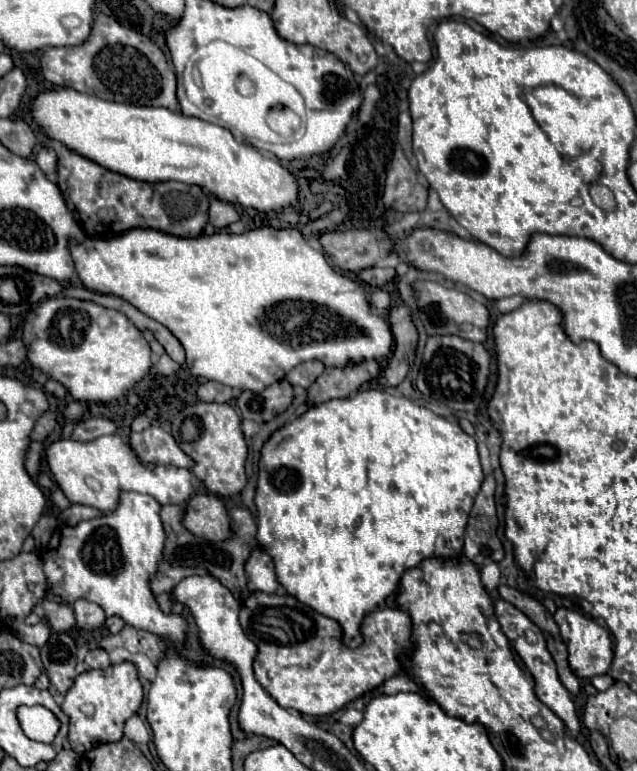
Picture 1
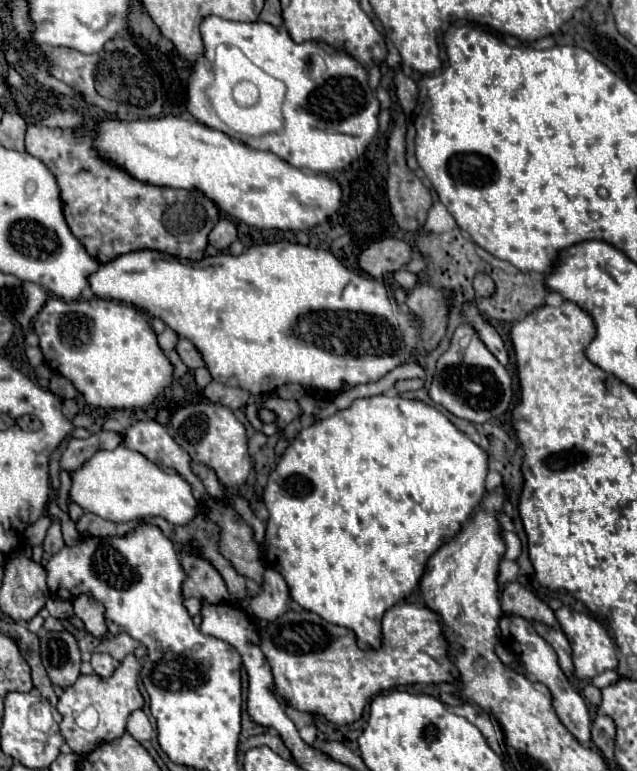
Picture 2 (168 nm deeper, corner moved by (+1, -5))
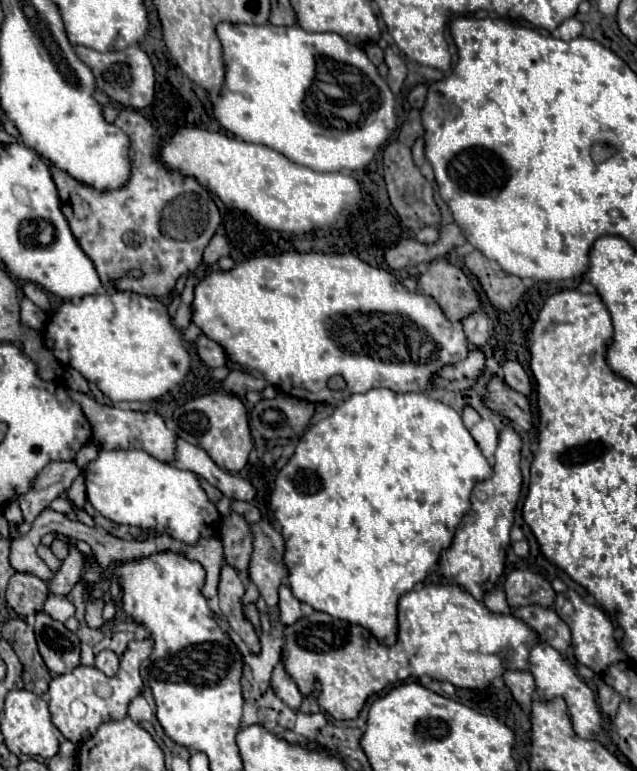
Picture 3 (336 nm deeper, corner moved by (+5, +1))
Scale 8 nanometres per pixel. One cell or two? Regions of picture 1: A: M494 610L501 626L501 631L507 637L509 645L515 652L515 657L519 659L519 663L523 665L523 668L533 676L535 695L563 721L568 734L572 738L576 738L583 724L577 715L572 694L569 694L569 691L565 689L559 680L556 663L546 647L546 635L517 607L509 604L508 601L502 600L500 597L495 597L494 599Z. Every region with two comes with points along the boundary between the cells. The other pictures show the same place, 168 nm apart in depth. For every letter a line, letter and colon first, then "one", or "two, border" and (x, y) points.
A: one

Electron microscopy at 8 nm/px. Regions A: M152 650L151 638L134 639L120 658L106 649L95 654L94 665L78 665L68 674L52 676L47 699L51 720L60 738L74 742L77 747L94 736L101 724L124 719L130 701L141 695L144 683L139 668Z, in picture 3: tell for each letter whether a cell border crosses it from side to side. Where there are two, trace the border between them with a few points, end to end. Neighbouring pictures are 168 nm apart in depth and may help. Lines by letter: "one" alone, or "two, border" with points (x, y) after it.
A: two, border (120, 658), (117, 672), (111, 676), (106, 675), (93, 666)

